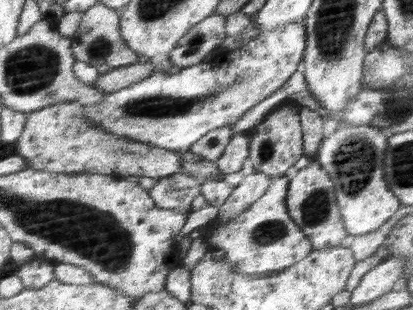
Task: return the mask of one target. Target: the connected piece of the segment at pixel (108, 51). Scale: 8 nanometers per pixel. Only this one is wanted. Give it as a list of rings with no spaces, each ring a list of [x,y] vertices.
[[[102,1],[86,11],[82,26],[72,40],[78,61],[92,66],[108,64],[114,69],[140,62],[141,55],[129,46],[129,42],[122,35],[122,10],[112,8]]]

